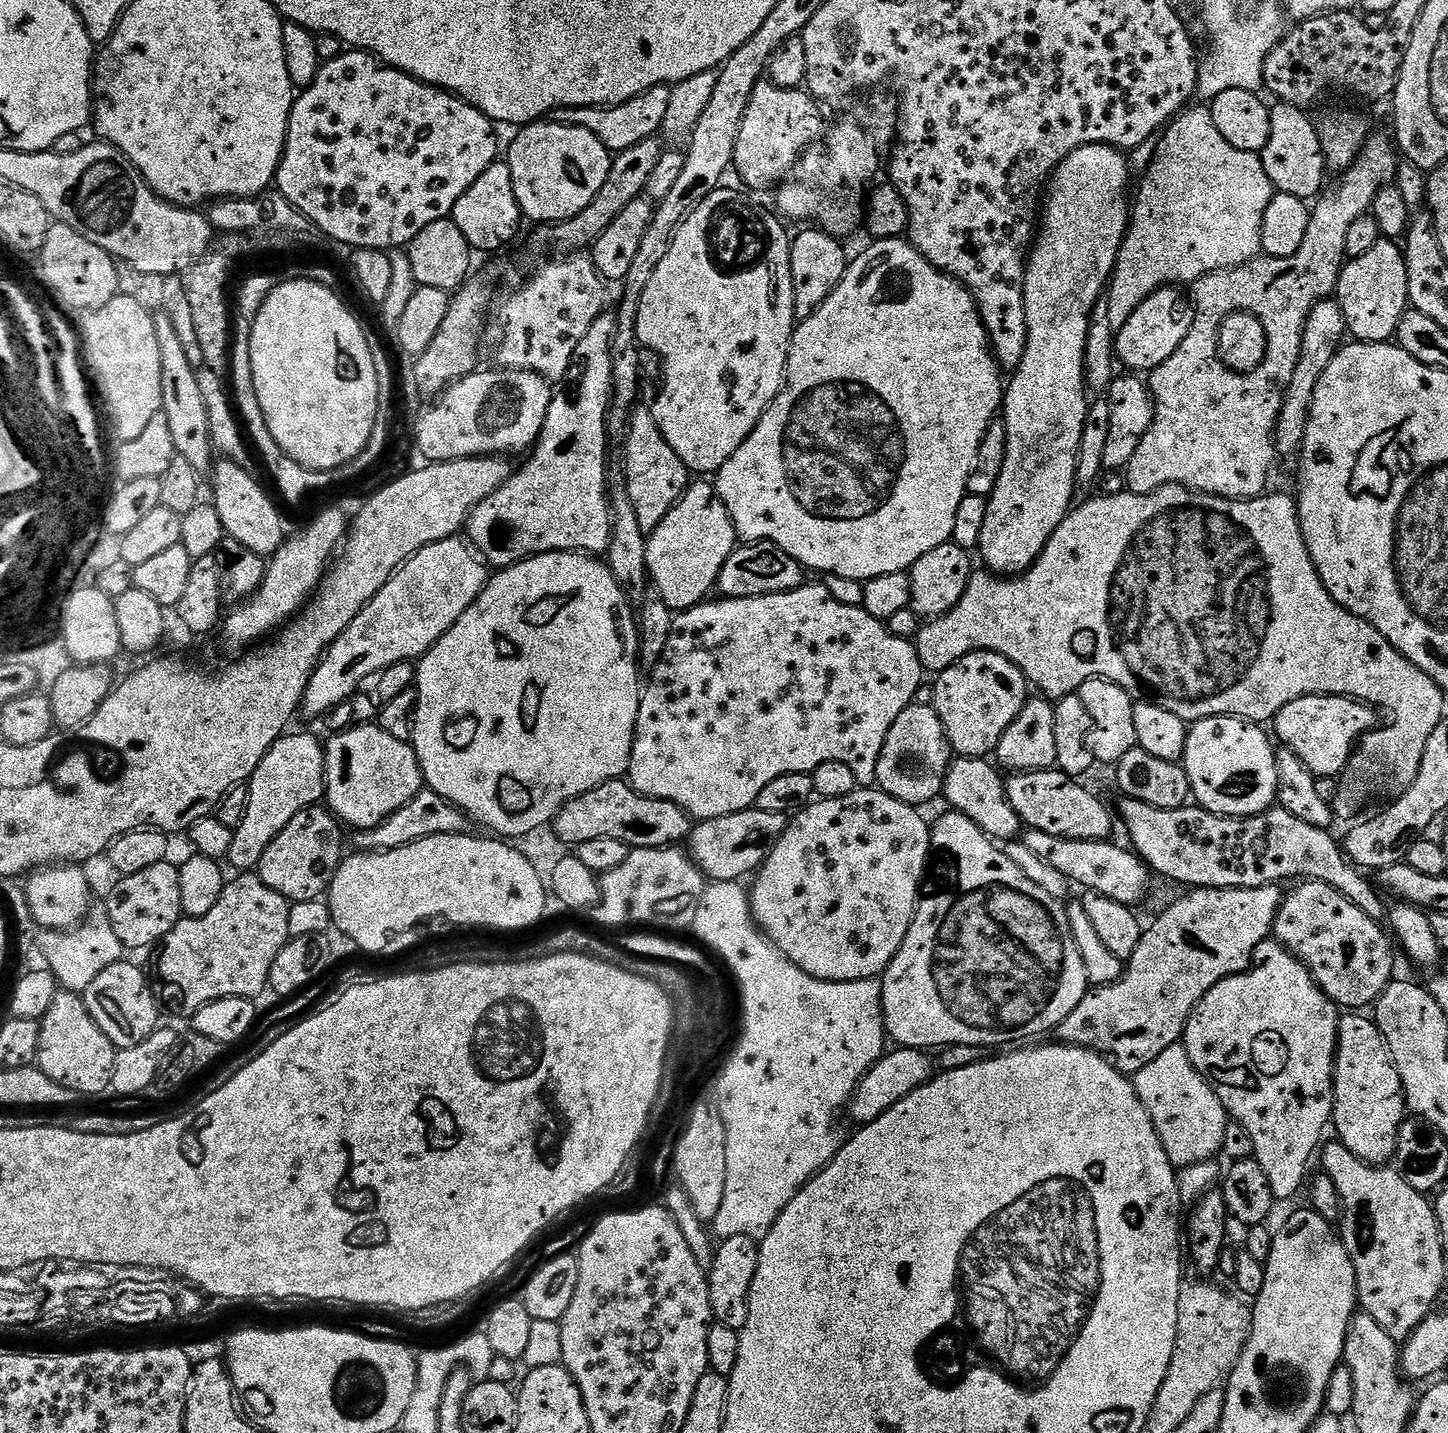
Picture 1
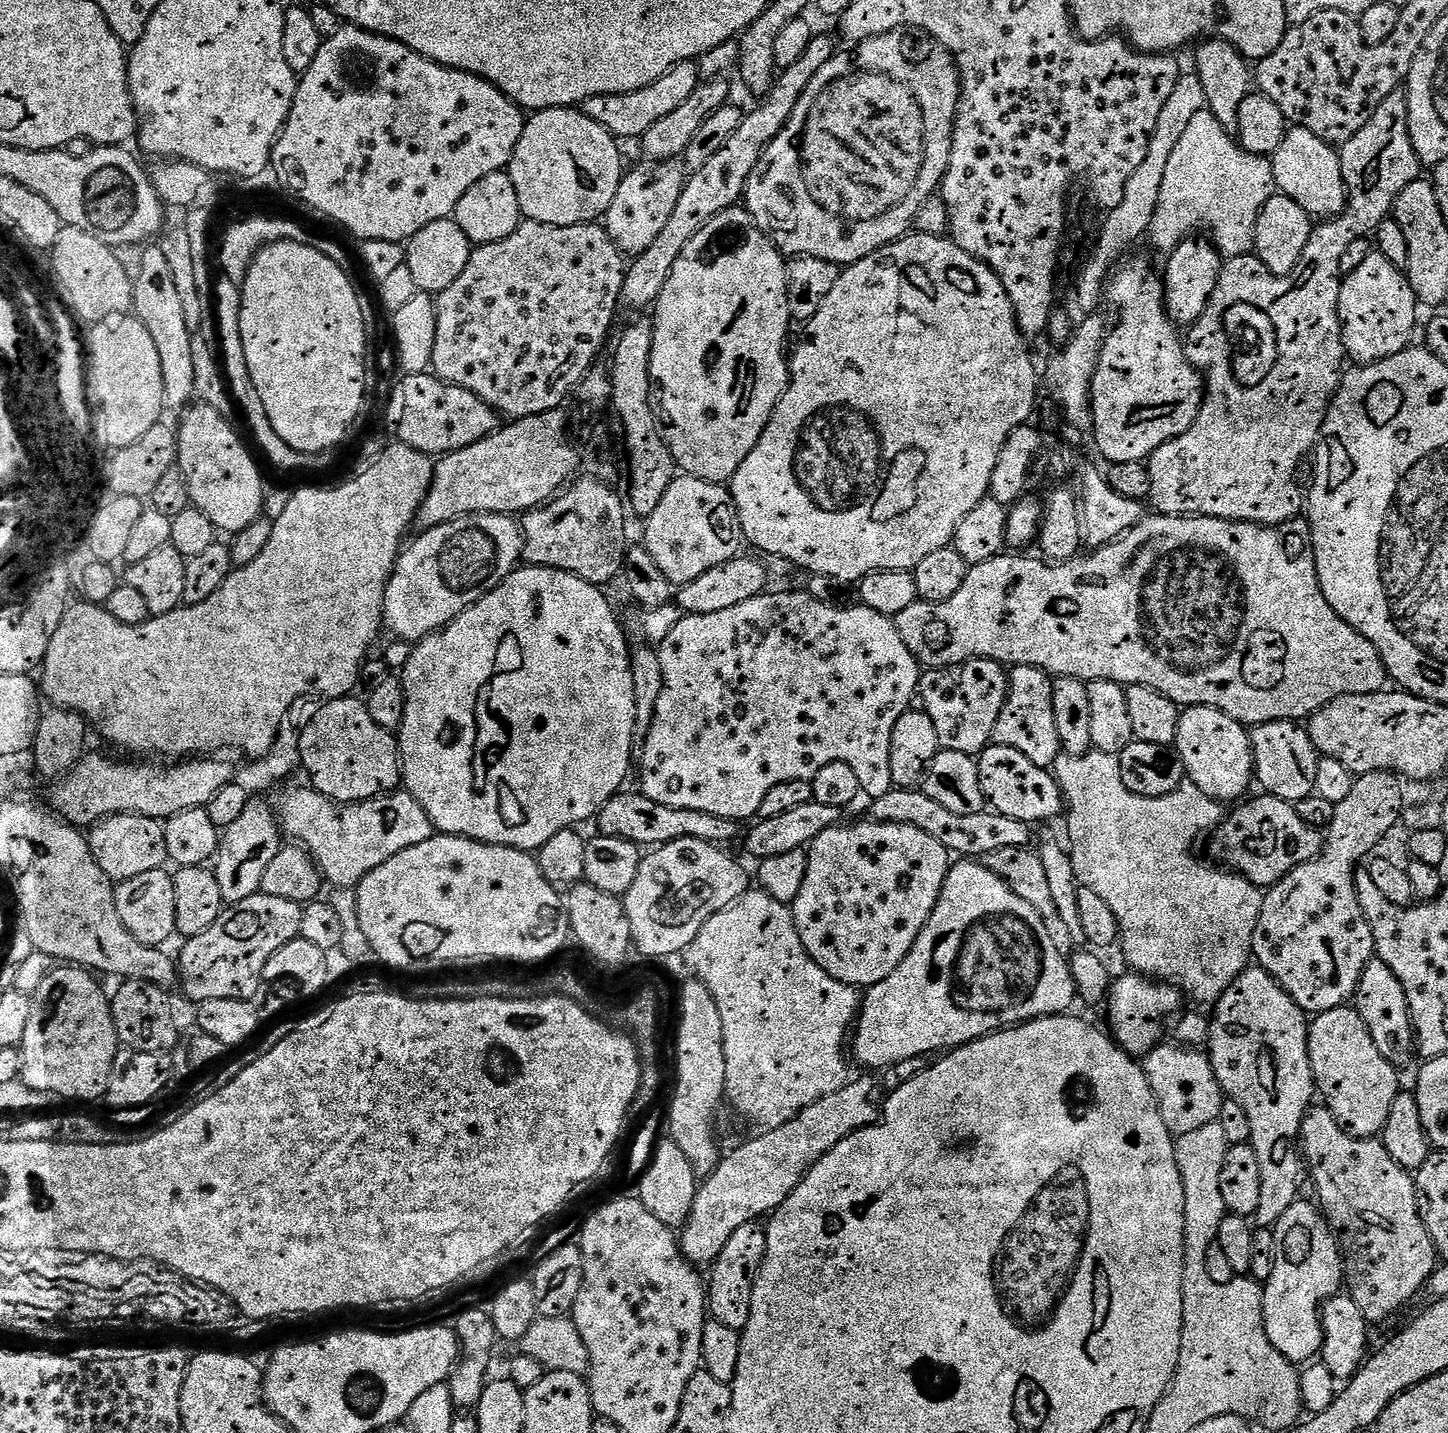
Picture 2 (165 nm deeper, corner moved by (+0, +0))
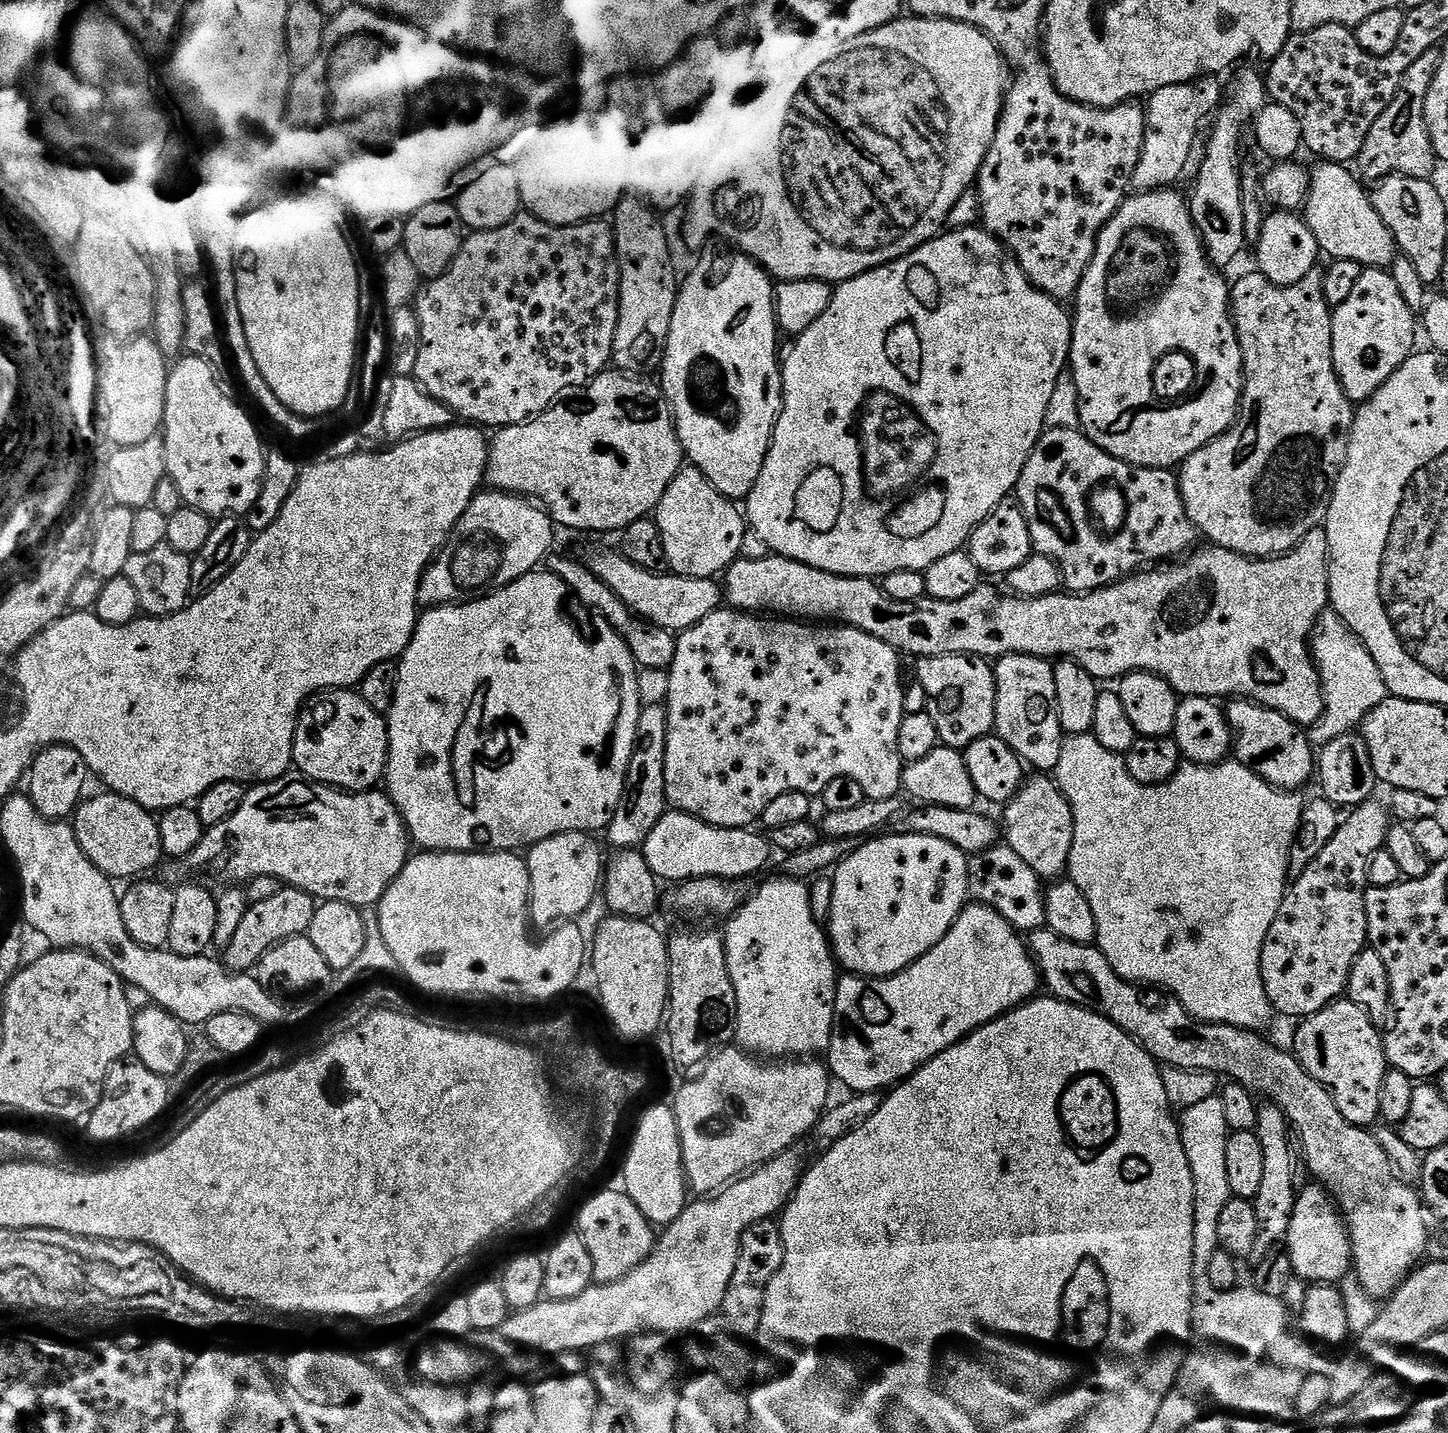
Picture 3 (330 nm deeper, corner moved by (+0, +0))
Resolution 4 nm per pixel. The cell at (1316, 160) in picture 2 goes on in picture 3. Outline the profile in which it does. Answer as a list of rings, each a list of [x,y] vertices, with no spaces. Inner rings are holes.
[[[1331,162],[1317,165],[1310,172],[1308,203],[1304,205],[1302,215],[1321,253],[1332,260],[1350,260],[1369,268],[1387,269],[1398,255],[1396,239],[1372,204],[1369,189],[1363,188],[1365,185],[1353,169],[1351,172],[1351,167]]]

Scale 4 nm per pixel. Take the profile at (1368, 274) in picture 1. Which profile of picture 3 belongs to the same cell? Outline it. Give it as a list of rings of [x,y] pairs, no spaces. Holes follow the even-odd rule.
[[[1365,267],[1350,298],[1335,305],[1332,313],[1334,370],[1348,399],[1363,402],[1372,397],[1390,374],[1394,374],[1394,370],[1417,351],[1416,332],[1418,336],[1417,313],[1402,298],[1391,271]]]

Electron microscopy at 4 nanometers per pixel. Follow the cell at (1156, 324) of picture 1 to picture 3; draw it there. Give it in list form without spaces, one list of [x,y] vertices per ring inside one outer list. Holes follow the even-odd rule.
[[[1241,67],[1239,71],[1240,73],[1237,74],[1236,77],[1232,80],[1232,85],[1227,85],[1226,91],[1223,93],[1222,96],[1222,103],[1215,113],[1214,119],[1211,121],[1212,124],[1212,133],[1209,134],[1208,140],[1206,139],[1206,147],[1204,150],[1204,157],[1202,158],[1202,162],[1200,163],[1198,171],[1195,173],[1196,176],[1196,185],[1192,188],[1192,196],[1190,192],[1190,199],[1188,200],[1188,208],[1192,212],[1192,220],[1196,224],[1196,228],[1200,231],[1200,236],[1204,240],[1204,251],[1208,254],[1208,260],[1212,263],[1213,268],[1217,270],[1224,270],[1224,267],[1227,264],[1232,264],[1236,260],[1236,255],[1239,254],[1243,248],[1246,248],[1246,241],[1244,239],[1244,228],[1243,228],[1243,210],[1242,210],[1242,178],[1241,178],[1241,169],[1242,169],[1242,162],[1240,162],[1240,143],[1244,140],[1244,132],[1246,136],[1246,129],[1249,125],[1252,124],[1254,117],[1257,112],[1261,112],[1264,108],[1266,101],[1269,99],[1268,89],[1266,87],[1266,80],[1263,75],[1260,76],[1258,73],[1255,72],[1252,68],[1244,68]]]

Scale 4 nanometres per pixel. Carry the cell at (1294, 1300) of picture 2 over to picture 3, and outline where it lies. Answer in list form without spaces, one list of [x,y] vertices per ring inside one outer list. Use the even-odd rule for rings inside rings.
[[[1311,1183],[1299,1189],[1288,1227],[1286,1247],[1292,1259],[1292,1271],[1307,1282],[1339,1282],[1353,1271],[1352,1240],[1348,1237],[1345,1217],[1327,1188]]]

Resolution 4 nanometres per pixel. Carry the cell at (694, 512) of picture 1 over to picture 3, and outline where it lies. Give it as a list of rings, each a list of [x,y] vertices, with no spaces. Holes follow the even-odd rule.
[[[691,466],[680,469],[670,482],[662,502],[657,506],[654,519],[664,547],[664,563],[675,575],[686,578],[719,577],[738,559],[746,520],[735,503],[727,500],[719,490]]]

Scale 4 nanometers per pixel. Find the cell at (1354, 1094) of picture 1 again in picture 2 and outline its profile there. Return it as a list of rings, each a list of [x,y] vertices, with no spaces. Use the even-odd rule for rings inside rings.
[[[1355,1007],[1319,1013],[1308,1030],[1308,1053],[1319,1099],[1323,1107],[1331,1110],[1338,1126],[1363,1140],[1379,1137],[1402,1084],[1396,1073],[1397,1065],[1374,1046],[1374,1038],[1370,1038],[1370,1030]]]

